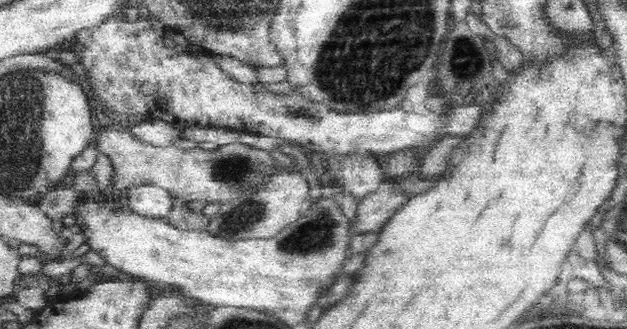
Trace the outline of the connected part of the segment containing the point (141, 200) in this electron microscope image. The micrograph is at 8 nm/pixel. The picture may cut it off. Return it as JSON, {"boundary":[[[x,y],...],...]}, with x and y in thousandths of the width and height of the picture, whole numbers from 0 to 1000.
{"boundary":[[[250,562],[204,568],[204,632],[226,657],[265,663],[274,629],[274,593],[260,568]]]}

